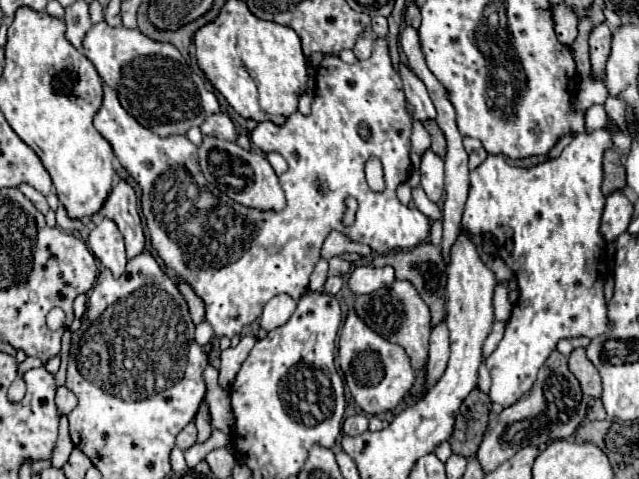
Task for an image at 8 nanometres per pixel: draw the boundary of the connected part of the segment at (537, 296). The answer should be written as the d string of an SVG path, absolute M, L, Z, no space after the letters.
M606 130L576 134L558 158L546 160L532 168L508 166L500 154L490 154L476 170L470 172L470 192L462 214L464 228L470 234L494 234L498 254L514 270L520 288L520 296L512 308L504 338L486 360L492 378L492 402L506 406L528 392L528 388L536 380L538 370L556 348L556 342L560 338L594 338L612 330L608 304L604 300L606 240L600 234L600 220L604 212L604 194L600 190L602 154L610 146L610 142L612 140Z

